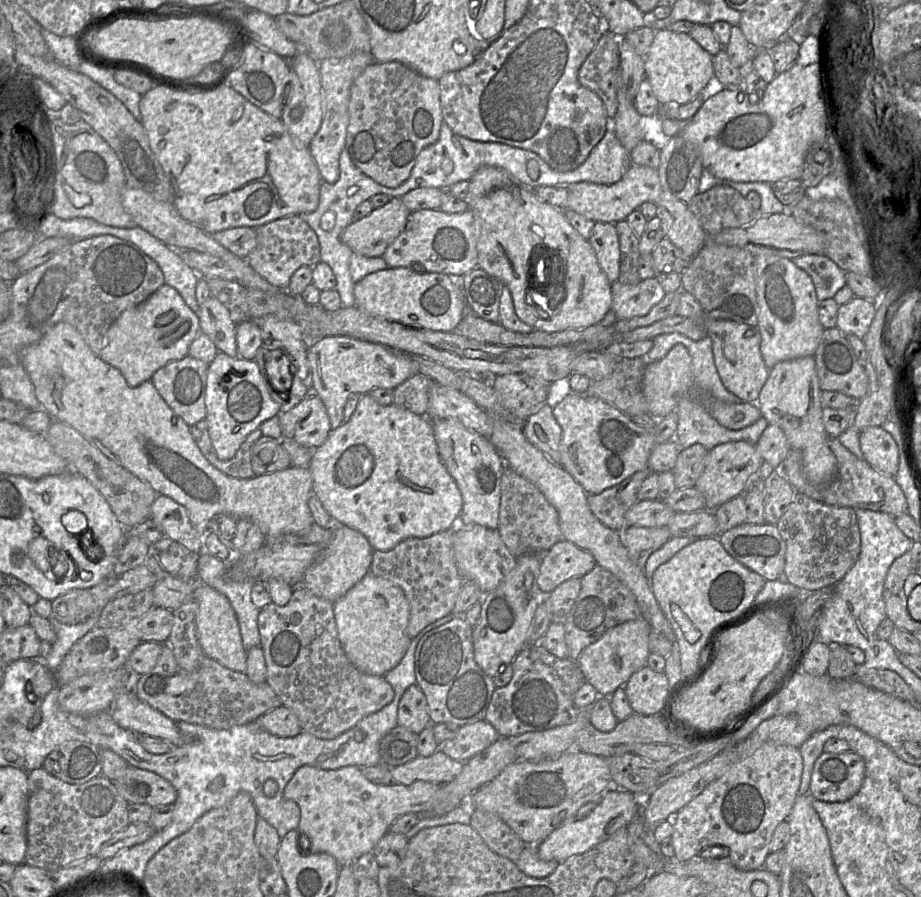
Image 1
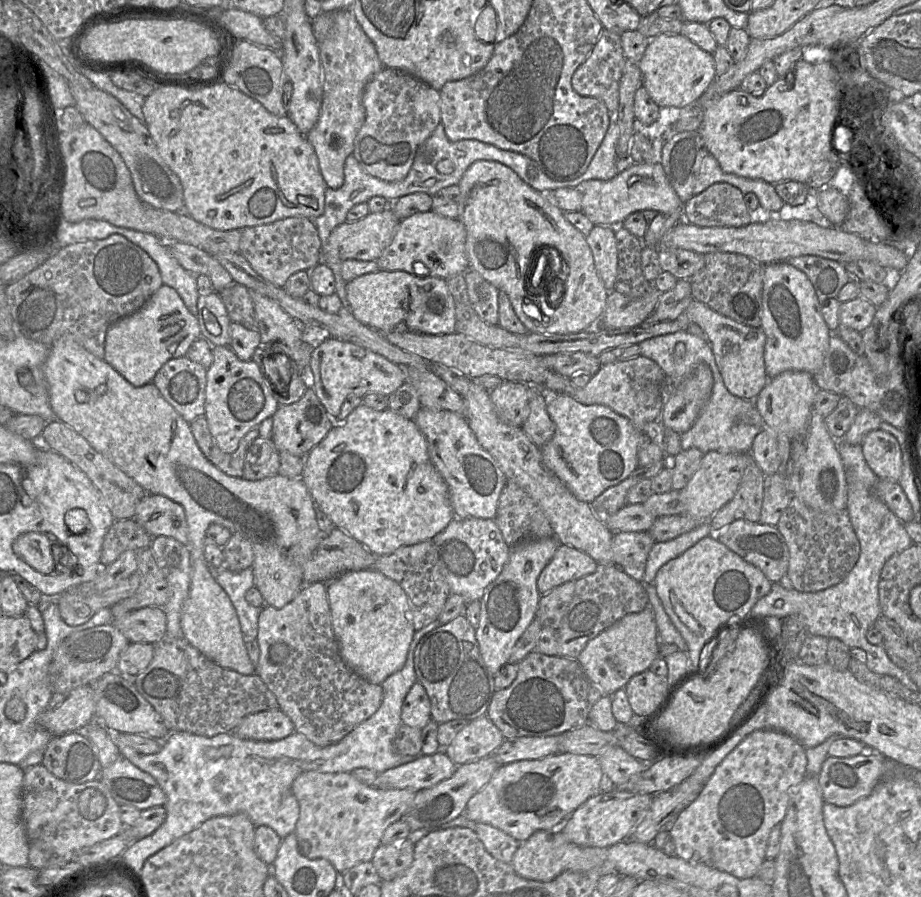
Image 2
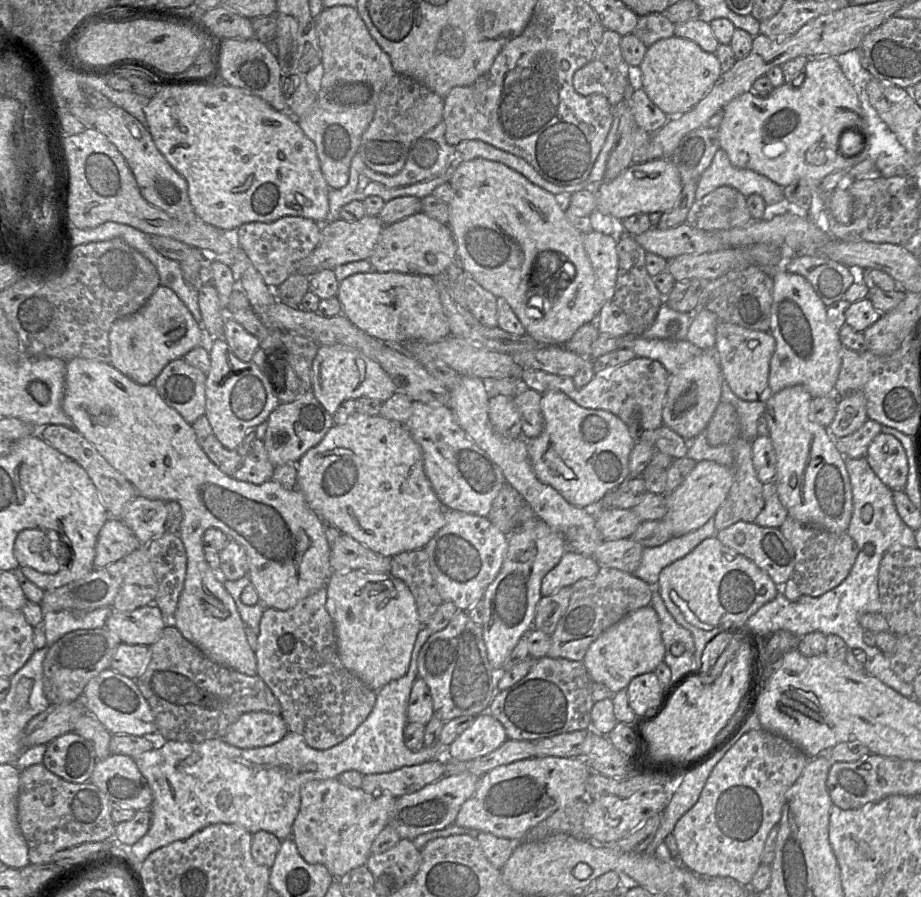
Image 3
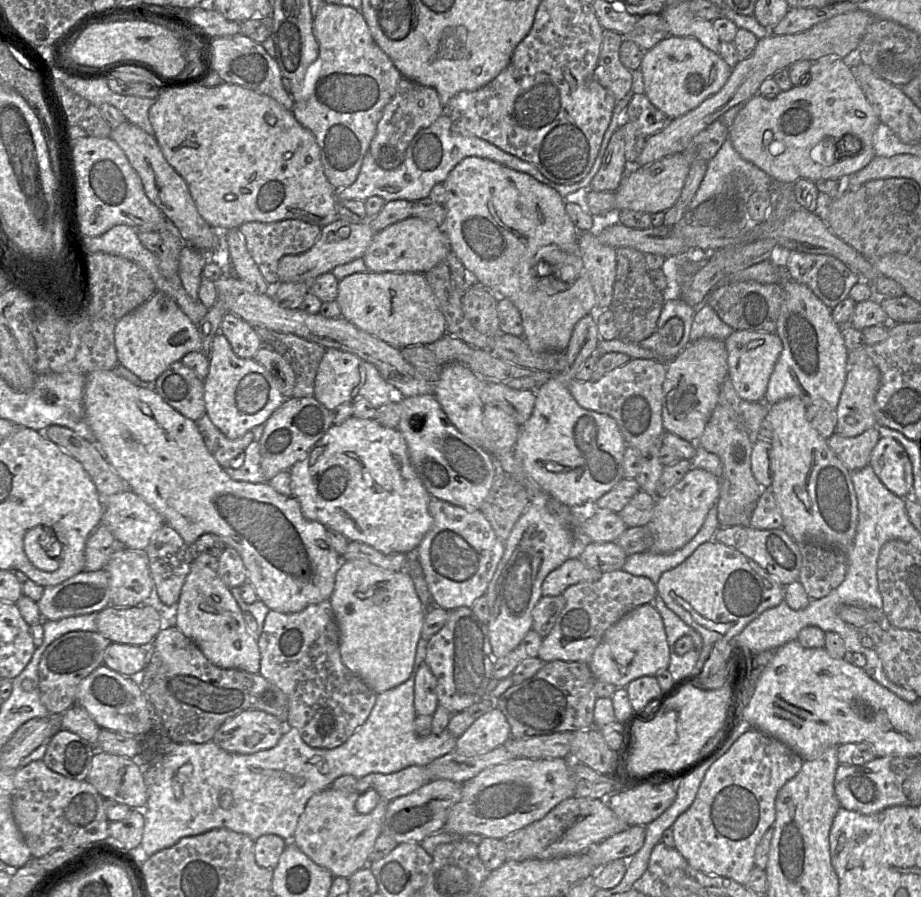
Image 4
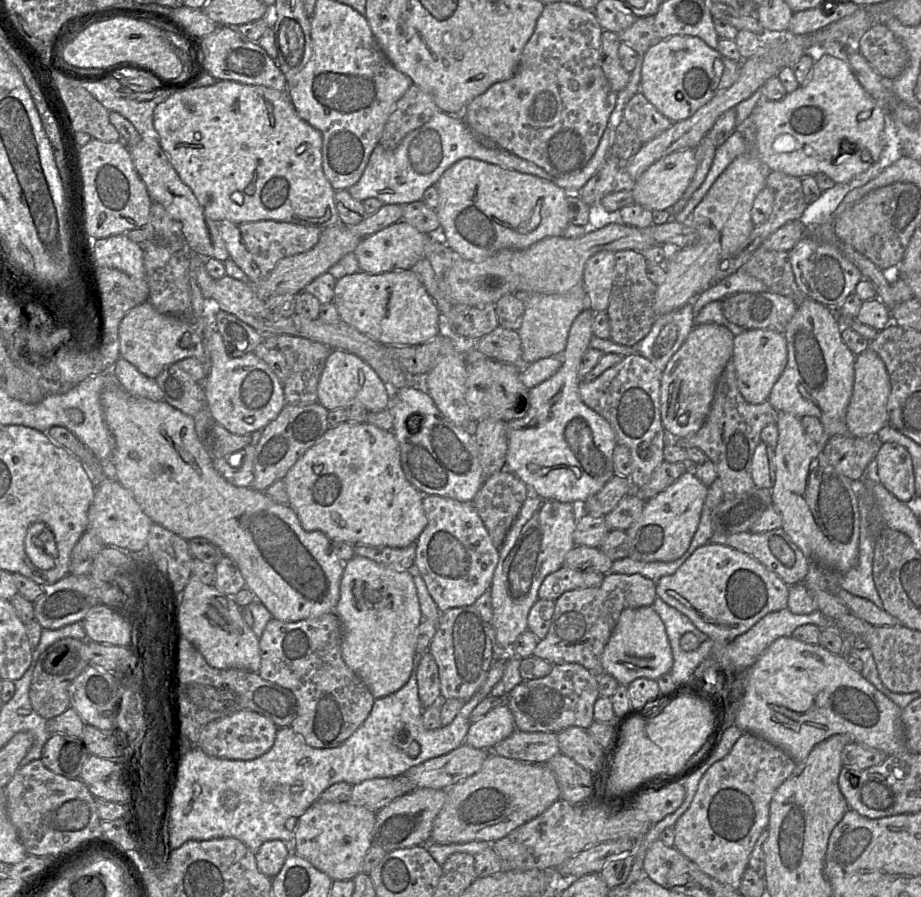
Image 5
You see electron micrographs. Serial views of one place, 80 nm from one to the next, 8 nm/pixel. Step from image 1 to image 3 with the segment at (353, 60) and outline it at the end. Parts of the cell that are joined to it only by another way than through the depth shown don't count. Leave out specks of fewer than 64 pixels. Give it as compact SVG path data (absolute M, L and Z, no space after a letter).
M323 8L314 24L321 63L308 73L307 83L314 91L316 101L307 114L297 119L297 123L315 144L328 186L341 189L348 183L351 160L373 119L379 94L396 73L389 56L372 38L356 8Z

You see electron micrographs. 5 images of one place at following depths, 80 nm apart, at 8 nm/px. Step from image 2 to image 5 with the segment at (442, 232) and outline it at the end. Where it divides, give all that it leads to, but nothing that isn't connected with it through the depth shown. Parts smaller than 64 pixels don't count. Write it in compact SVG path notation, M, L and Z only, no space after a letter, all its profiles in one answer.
M401 220L362 238L353 253L362 272L380 274L397 270L409 270L422 258L428 236L430 235L418 231L407 222Z

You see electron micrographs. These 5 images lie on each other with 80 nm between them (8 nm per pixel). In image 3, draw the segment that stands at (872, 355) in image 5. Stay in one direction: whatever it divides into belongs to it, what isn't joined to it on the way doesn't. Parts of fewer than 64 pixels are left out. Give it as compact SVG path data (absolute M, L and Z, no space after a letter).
M851 392L838 397L837 412L827 427L833 438L842 438L857 431L869 418L863 392Z

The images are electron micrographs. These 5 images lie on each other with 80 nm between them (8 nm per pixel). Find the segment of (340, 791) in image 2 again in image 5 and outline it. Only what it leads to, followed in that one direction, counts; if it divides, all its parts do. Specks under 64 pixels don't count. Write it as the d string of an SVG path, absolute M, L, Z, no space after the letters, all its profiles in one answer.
M315 801L300 817L295 836L295 852L332 880L353 879L359 872L372 845L376 822L374 811L349 801Z

